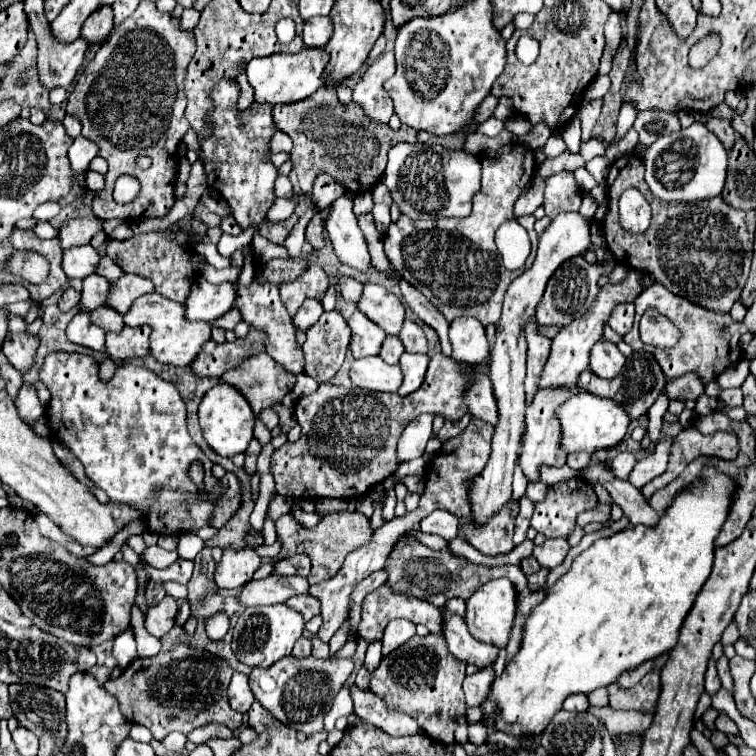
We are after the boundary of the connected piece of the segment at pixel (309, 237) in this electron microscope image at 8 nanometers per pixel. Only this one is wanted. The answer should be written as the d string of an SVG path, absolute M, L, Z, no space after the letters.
M322 210L320 214L316 214L306 228L306 242L314 248L314 250L322 250L326 246L326 236L324 236L324 218L326 218L326 210Z

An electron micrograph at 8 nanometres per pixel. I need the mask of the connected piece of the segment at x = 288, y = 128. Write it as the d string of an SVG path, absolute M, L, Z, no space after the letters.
M324 86L300 102L274 106L272 114L276 128L294 140L290 156L298 174L300 190L306 196L310 196L314 176L320 172L328 172L354 196L370 192L384 176L388 150L398 142L418 142L418 130L412 130L410 126L400 126L398 130L392 130L388 124L380 126L380 122L372 122L356 102L342 104L334 86Z

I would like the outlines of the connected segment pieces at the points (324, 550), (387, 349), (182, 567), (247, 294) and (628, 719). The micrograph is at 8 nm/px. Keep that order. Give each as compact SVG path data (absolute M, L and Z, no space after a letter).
M336 512L336 514L328 514L324 516L318 526L306 530L302 528L294 518L292 514L286 514L282 516L282 520L276 520L276 532L278 532L278 538L282 540L282 552L278 554L278 558L286 558L286 556L294 556L298 552L304 552L312 558L312 570L310 570L310 584L318 584L318 582L324 582L332 576L338 574L344 558L364 546L364 542L368 542L368 538L372 538L374 534L374 528L370 526L370 518L364 518L364 514L360 512Z
M386 336L382 350L380 350L382 360L388 364L398 364L402 352L404 352L404 344L400 342L400 338L398 336Z
M141 560L146 572L148 573L150 580L156 583L165 583L168 581L180 582L180 584L186 584L192 576L192 570L194 570L194 560L178 560L176 564L172 564L170 568L166 570L158 570L150 566L144 560Z
M252 282L250 288L238 286L236 306L240 308L242 318L248 324L252 324L252 326L256 326L260 330L266 330L266 334L268 334L266 352L276 362L280 362L284 368L288 368L292 374L302 374L304 372L304 352L302 352L302 348L296 342L296 328L292 326L292 318L286 312L284 304L280 302L278 286L274 286L274 284L258 284L258 282Z
M590 706L588 712L602 718L606 722L610 734L616 734L616 732L622 732L622 734L644 732L652 722L652 714L634 712L634 710L612 710L610 706L606 706L606 708Z

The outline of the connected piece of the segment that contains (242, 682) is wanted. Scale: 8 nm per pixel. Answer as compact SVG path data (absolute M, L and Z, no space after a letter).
M234 672L232 682L228 686L228 700L230 700L230 706L238 712L246 712L246 706L252 706L254 694L248 686L248 676L246 674Z

